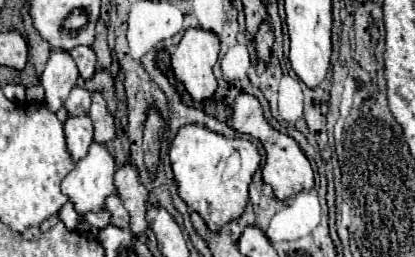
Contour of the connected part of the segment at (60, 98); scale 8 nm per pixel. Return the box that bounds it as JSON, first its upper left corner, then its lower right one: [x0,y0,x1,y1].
[40,50,78,112]

